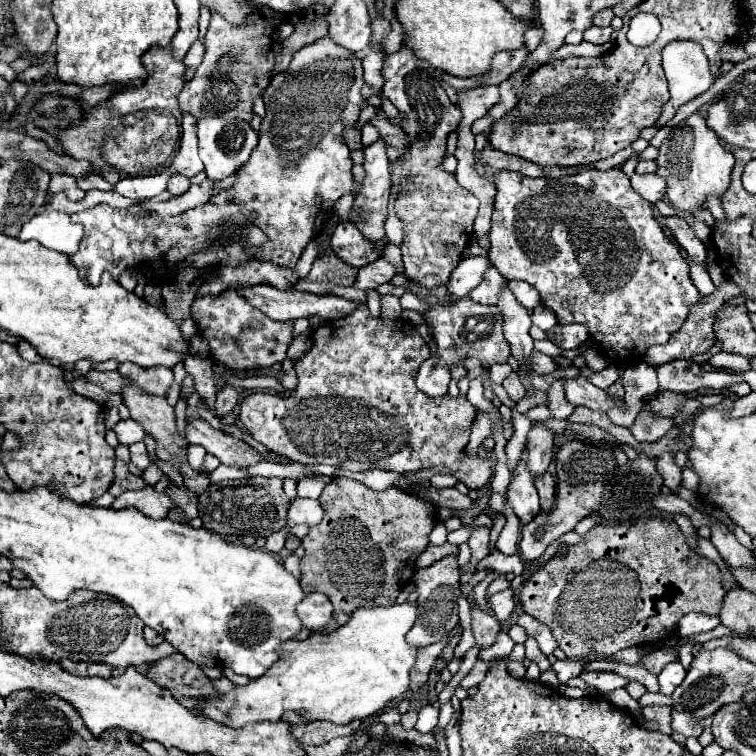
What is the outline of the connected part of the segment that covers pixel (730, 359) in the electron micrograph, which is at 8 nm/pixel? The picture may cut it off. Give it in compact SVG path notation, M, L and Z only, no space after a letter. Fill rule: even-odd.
M720 351L713 355L708 363L715 367L726 367L730 369L740 369L743 371L751 369L748 357L734 355L725 351Z

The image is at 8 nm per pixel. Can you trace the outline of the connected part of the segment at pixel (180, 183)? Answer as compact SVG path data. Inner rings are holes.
M176 174L176 176L172 176L172 178L168 180L168 188L166 188L166 190L168 190L172 196L178 196L178 194L184 194L188 188L190 188L190 178Z

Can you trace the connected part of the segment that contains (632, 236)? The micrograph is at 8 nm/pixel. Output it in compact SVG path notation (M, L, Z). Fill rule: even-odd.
M612 168L606 172L598 172L598 170L584 170L580 174L572 174L572 176L562 176L562 178L528 178L520 172L510 172L510 170L498 170L494 174L494 184L498 188L498 204L494 208L492 214L492 228L490 228L490 260L492 264L508 278L508 280L524 280L528 284L532 284L542 298L542 304L546 308L550 308L556 318L558 324L586 324L588 326L588 334L594 340L594 344L616 364L624 364L630 358L644 358L646 348L656 346L656 344L664 344L670 340L670 336L674 332L678 332L678 328L684 324L686 316L688 316L688 308L692 308L694 304L698 304L702 300L702 294L696 290L696 286L692 284L690 278L690 266L688 262L682 258L678 246L674 242L670 242L664 236L664 230L660 228L658 220L654 218L654 210L652 204L648 200L644 200L638 192L634 192L634 188L630 186L628 176L620 170L620 168Z

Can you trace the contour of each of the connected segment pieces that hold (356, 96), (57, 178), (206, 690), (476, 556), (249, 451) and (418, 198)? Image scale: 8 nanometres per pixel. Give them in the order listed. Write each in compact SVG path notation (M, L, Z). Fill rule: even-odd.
M322 38L304 46L292 58L288 72L276 74L262 94L266 116L262 118L258 132L260 142L250 160L238 170L238 178L230 188L230 200L240 204L240 212L246 220L264 230L268 238L260 248L252 248L254 260L294 268L308 242L322 232L324 222L332 216L328 210L334 208L334 202L352 192L352 160L348 146L342 144L342 130L358 122L360 104L364 102L360 96L362 86L362 62L354 54L348 54L346 48L332 44L330 38Z
M52 174L52 178L50 178L48 196L54 196L56 192L66 194L70 200L82 200L86 196L86 192L76 186L76 178L64 176L64 174Z
M180 654L154 662L146 676L158 686L172 690L172 696L188 710L194 710L198 696L216 692L210 678L206 678L206 674L196 664L184 660Z
M478 528L478 530L474 530L472 538L468 540L470 550L472 550L472 556L470 556L468 566L466 566L462 572L474 574L474 572L476 572L478 562L480 562L484 556L488 556L488 554L490 554L490 550L488 550L488 536L490 536L490 530L486 530L486 528Z
M188 420L186 424L186 438L190 444L204 446L210 454L214 454L222 464L236 466L236 468L248 468L262 460L278 462L276 456L262 456L246 442L232 438L230 434L212 428L206 420Z
M402 46L400 52L386 56L382 76L382 94L406 114L400 126L408 136L408 150L396 162L390 162L392 186L402 186L402 192L394 202L396 216L404 226L404 240L400 244L402 260L408 278L418 286L432 290L450 278L450 272L460 262L464 248L472 242L474 220L480 206L478 198L462 188L456 178L442 168L446 138L458 128L462 116L442 90L438 72L428 62L418 60L410 48ZM432 204L442 204L444 210L438 212Z

